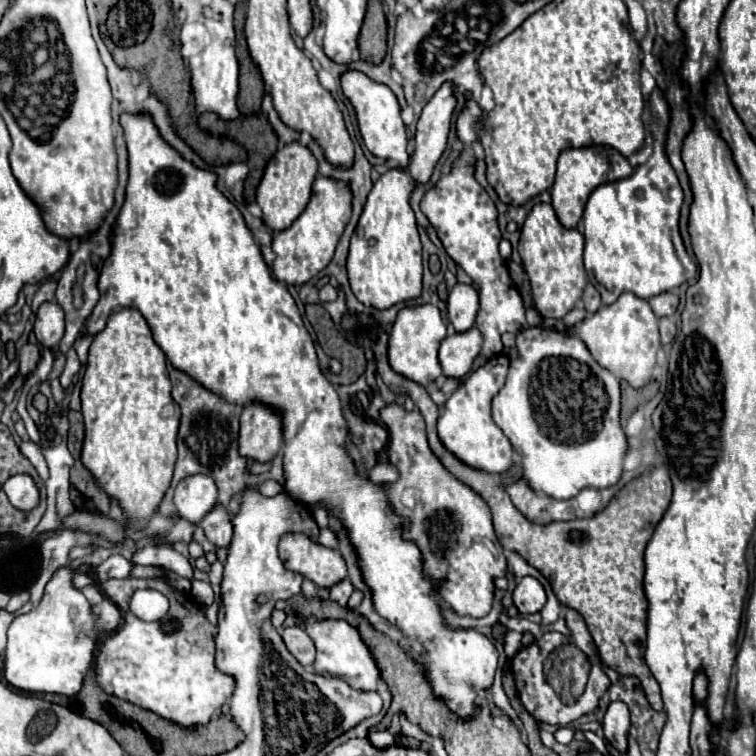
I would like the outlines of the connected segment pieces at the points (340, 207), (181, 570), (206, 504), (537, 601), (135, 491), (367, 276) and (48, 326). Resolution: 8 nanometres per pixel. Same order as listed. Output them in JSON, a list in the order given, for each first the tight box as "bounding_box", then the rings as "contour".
[{"bounding_box":[270,176,352,286],"contour":[[[318,176],[312,186],[312,198],[304,212],[294,220],[294,224],[282,232],[272,234],[272,252],[276,258],[270,264],[272,278],[284,284],[302,286],[312,280],[320,270],[324,270],[336,250],[336,244],[350,220],[352,198],[348,186],[338,186],[338,182],[330,182],[330,178]]]},{"bounding_box":[134,546,193,580],"contour":[[[144,546],[136,552],[134,564],[158,566],[189,580],[193,578],[193,568],[190,562],[170,546]]]},{"bounding_box":[174,474,218,524],"contour":[[[204,474],[184,478],[174,492],[174,504],[180,518],[190,520],[192,524],[198,524],[216,506],[216,500],[218,488],[214,480],[206,478]]]},{"bounding_box":[512,576,546,616],"contour":[[[530,576],[518,580],[512,598],[514,598],[518,612],[524,614],[524,616],[540,612],[544,602],[546,602],[546,594],[544,594],[542,584],[536,578],[530,578]]]},{"bounding_box":[82,308,178,530],"contour":[[[122,308],[108,318],[108,324],[98,332],[90,346],[88,366],[82,380],[82,416],[84,416],[84,446],[82,464],[96,478],[102,492],[114,498],[128,524],[134,530],[146,528],[152,514],[158,510],[177,460],[178,404],[170,398],[170,378],[166,372],[166,356],[152,338],[150,326],[136,308]]]},{"bounding_box":[346,168,422,310],"contour":[[[398,168],[382,174],[368,194],[346,264],[350,288],[364,306],[386,310],[422,294],[422,244],[414,212],[408,204],[412,188],[414,184],[408,182],[408,174]]]},{"bounding_box":[34,302,64,348],"contour":[[[44,302],[36,314],[34,334],[40,346],[54,348],[64,336],[64,314],[54,302]]]}]

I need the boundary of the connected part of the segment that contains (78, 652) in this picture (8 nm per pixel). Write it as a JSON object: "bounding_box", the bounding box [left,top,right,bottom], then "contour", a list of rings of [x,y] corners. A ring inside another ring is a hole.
{"bounding_box":[4,566,96,696],"contour":[[[64,566],[48,582],[42,602],[28,614],[16,616],[8,628],[4,654],[6,682],[28,694],[64,694],[74,696],[92,664],[96,648],[94,616],[84,594],[72,586],[74,570]]]}

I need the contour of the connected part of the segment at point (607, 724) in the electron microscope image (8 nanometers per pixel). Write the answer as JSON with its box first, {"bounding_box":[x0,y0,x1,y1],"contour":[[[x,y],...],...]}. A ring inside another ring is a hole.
{"bounding_box":[602,702,630,754],"contour":[[[612,702],[602,722],[604,740],[614,746],[620,754],[628,750],[628,730],[630,730],[630,710],[624,702]]]}

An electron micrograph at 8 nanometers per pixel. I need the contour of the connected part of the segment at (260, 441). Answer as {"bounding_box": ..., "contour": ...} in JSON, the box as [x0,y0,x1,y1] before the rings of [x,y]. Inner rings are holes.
{"bounding_box":[238,404,282,462],"contour":[[[248,404],[240,416],[238,452],[256,462],[270,462],[282,448],[282,422],[276,410],[262,404]]]}

